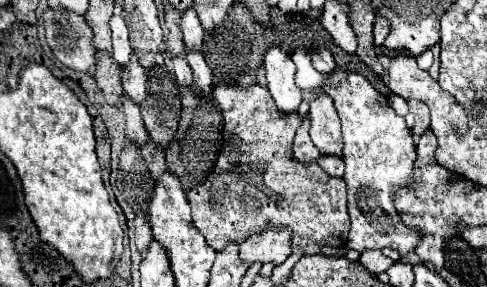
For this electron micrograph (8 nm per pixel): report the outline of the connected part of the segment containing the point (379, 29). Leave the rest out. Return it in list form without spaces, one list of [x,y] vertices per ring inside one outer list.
[[[376,17],[376,23],[374,23],[374,45],[382,45],[386,35],[388,35],[388,21],[384,17]]]

